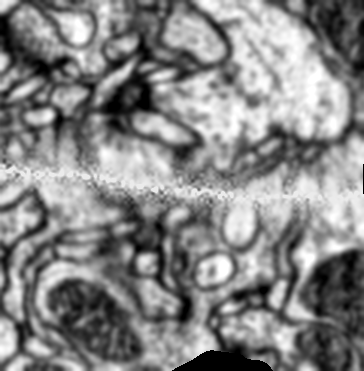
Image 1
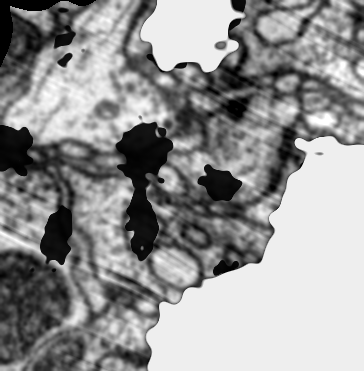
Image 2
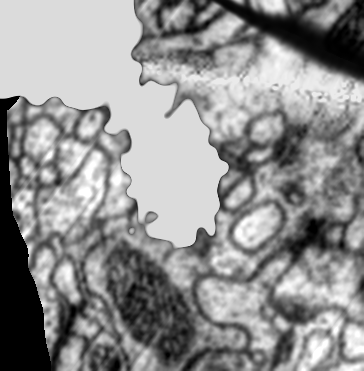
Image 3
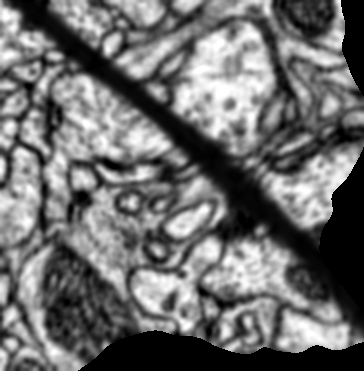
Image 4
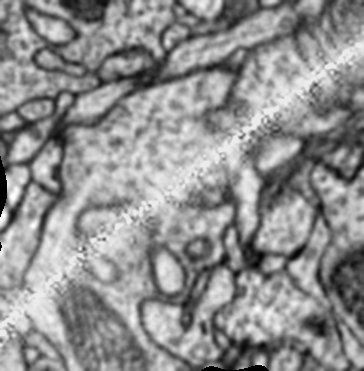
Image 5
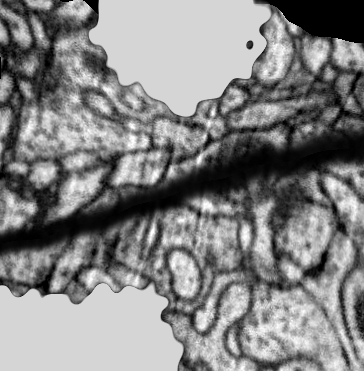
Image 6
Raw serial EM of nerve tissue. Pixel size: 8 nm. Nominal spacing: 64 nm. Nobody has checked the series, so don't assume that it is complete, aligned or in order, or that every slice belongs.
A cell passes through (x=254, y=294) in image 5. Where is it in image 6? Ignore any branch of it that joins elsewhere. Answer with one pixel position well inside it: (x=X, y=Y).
(x=280, y=324)

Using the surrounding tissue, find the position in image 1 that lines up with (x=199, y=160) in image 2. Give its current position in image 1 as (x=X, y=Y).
(x=152, y=148)

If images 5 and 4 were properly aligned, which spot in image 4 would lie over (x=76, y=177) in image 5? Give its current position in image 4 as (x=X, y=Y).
(x=66, y=139)

